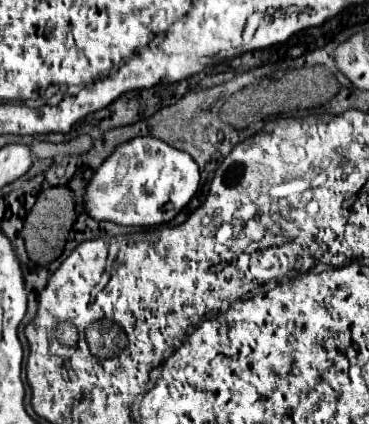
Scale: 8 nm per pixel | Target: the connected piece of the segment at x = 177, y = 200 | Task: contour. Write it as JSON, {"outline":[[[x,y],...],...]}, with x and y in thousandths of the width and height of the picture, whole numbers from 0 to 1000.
{"outline":[[[409,318],[328,337],[252,408],[230,441],[230,502],[257,521],[344,535],[415,535],[453,526],[453,502],[485,502],[539,441],[539,394],[523,370]]]}

